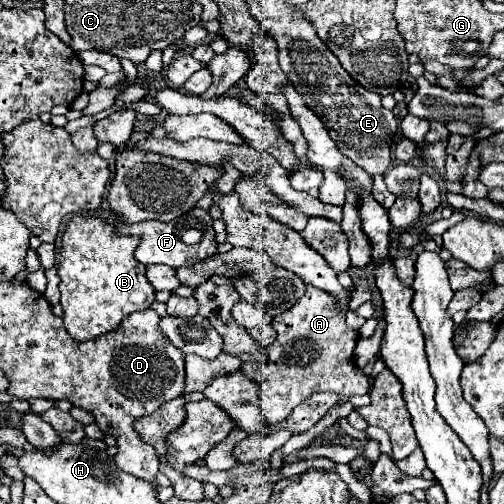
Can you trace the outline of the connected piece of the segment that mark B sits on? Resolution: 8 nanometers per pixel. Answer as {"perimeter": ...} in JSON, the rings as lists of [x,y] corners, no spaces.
{"perimeter":[[[73,216],[69,220],[61,242],[59,290],[63,322],[73,340],[85,342],[113,332],[129,314],[147,310],[155,302],[155,290],[145,278],[145,266],[133,256],[137,244],[137,236],[117,236],[115,228],[101,218]]]}

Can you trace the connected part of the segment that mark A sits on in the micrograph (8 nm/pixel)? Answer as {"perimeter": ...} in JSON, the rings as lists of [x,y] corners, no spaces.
{"perimeter":[[[307,286],[305,296],[293,308],[289,308],[281,316],[273,318],[273,328],[277,332],[277,338],[273,344],[269,344],[269,348],[263,350],[261,360],[259,362],[243,362],[243,366],[241,366],[241,372],[257,382],[259,400],[261,400],[261,406],[267,414],[267,420],[271,424],[277,426],[279,422],[287,420],[289,414],[293,412],[293,408],[299,406],[303,400],[307,400],[315,392],[323,392],[323,390],[335,392],[339,396],[339,402],[335,406],[341,406],[351,398],[351,394],[347,390],[355,390],[355,394],[369,392],[369,378],[355,366],[355,360],[353,360],[359,336],[355,330],[351,330],[345,324],[345,312],[341,312],[335,306],[333,296],[329,296],[327,292],[323,292],[319,288]]]}

